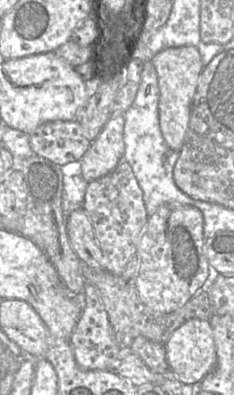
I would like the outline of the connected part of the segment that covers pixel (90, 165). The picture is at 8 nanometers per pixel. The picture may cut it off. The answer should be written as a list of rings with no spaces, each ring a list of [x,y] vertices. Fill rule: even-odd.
[[[110,115],[104,128],[79,161],[81,177],[86,182],[112,172],[122,161],[124,153],[123,115]]]

